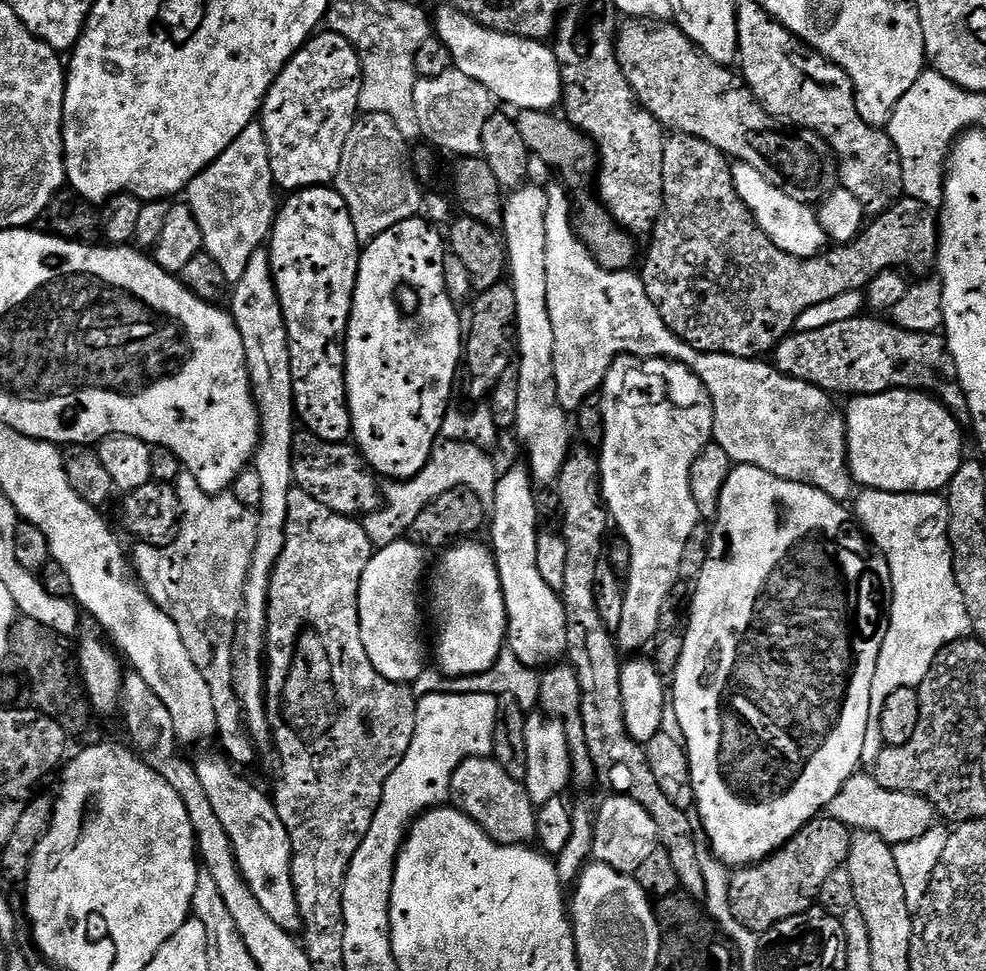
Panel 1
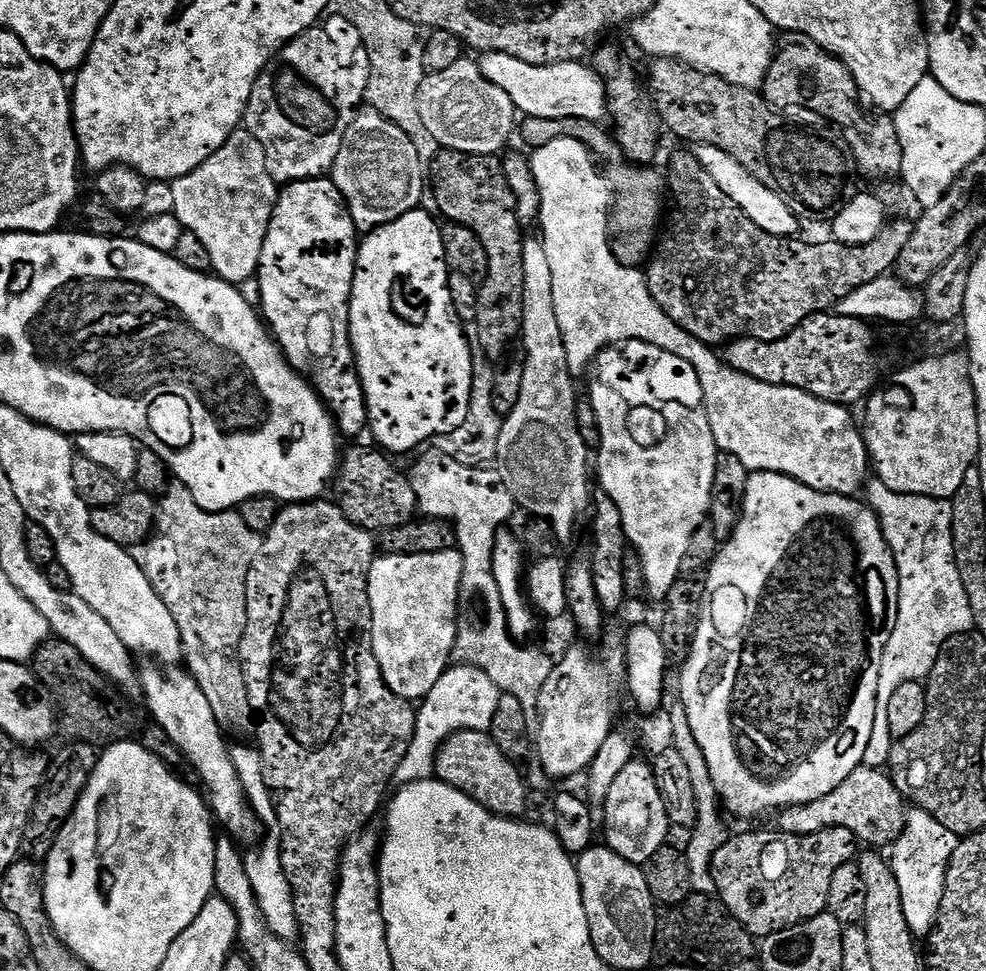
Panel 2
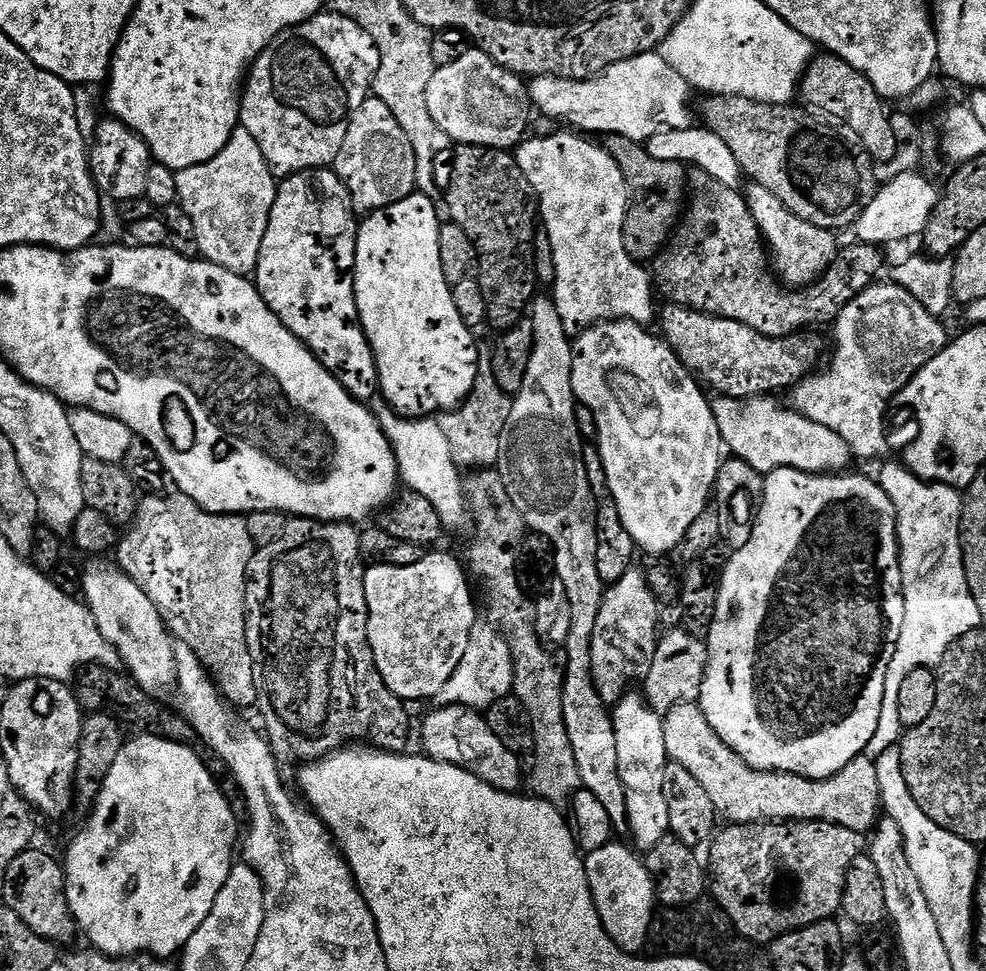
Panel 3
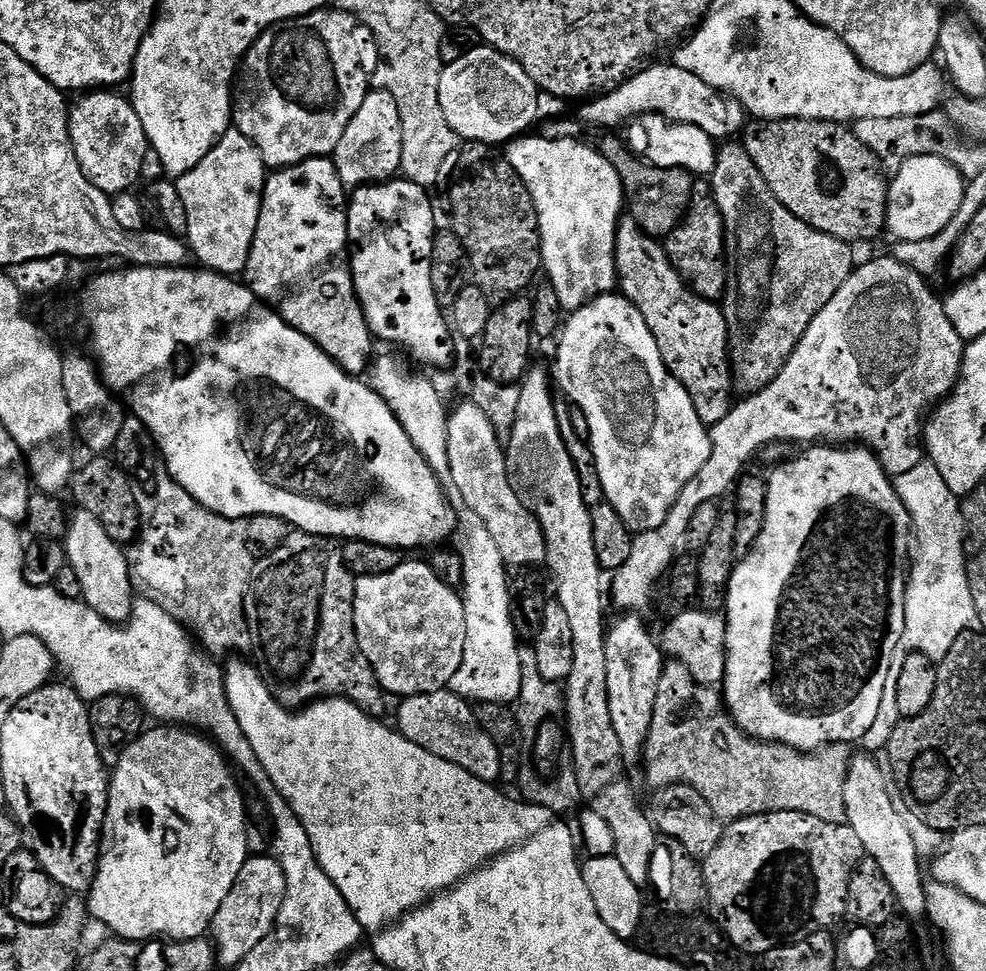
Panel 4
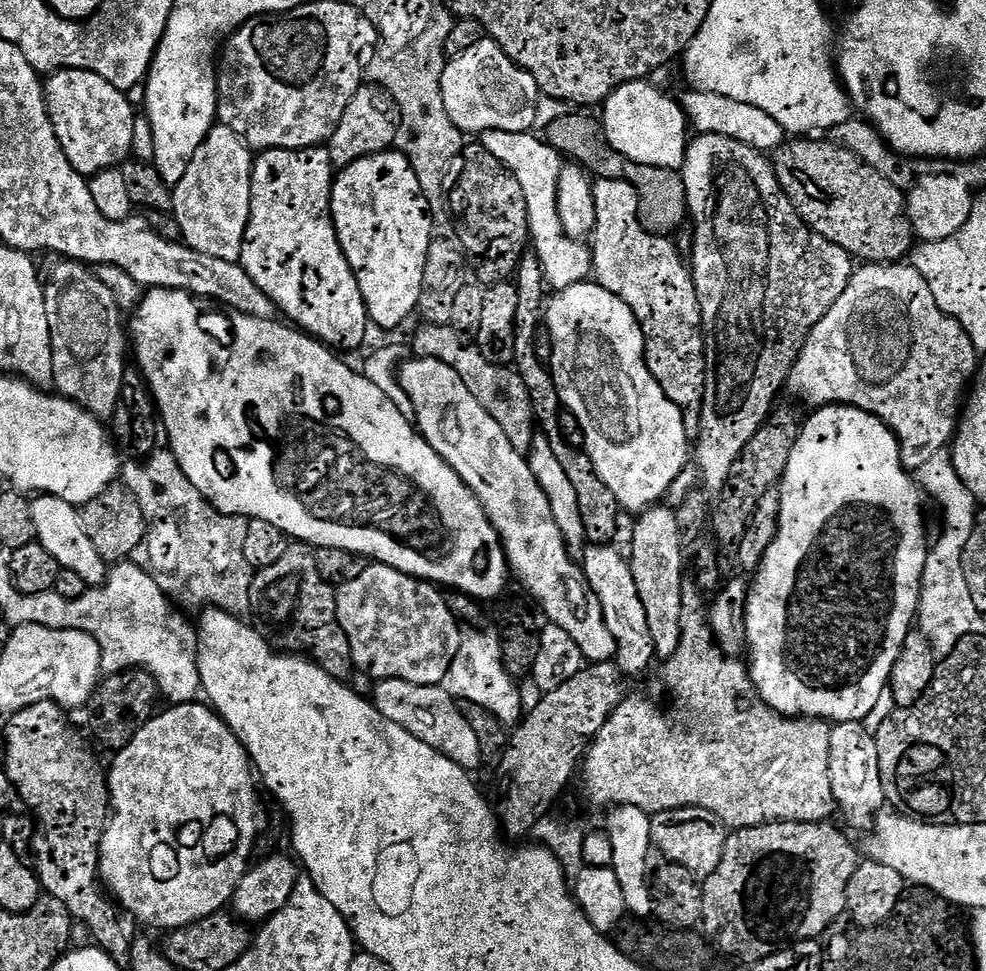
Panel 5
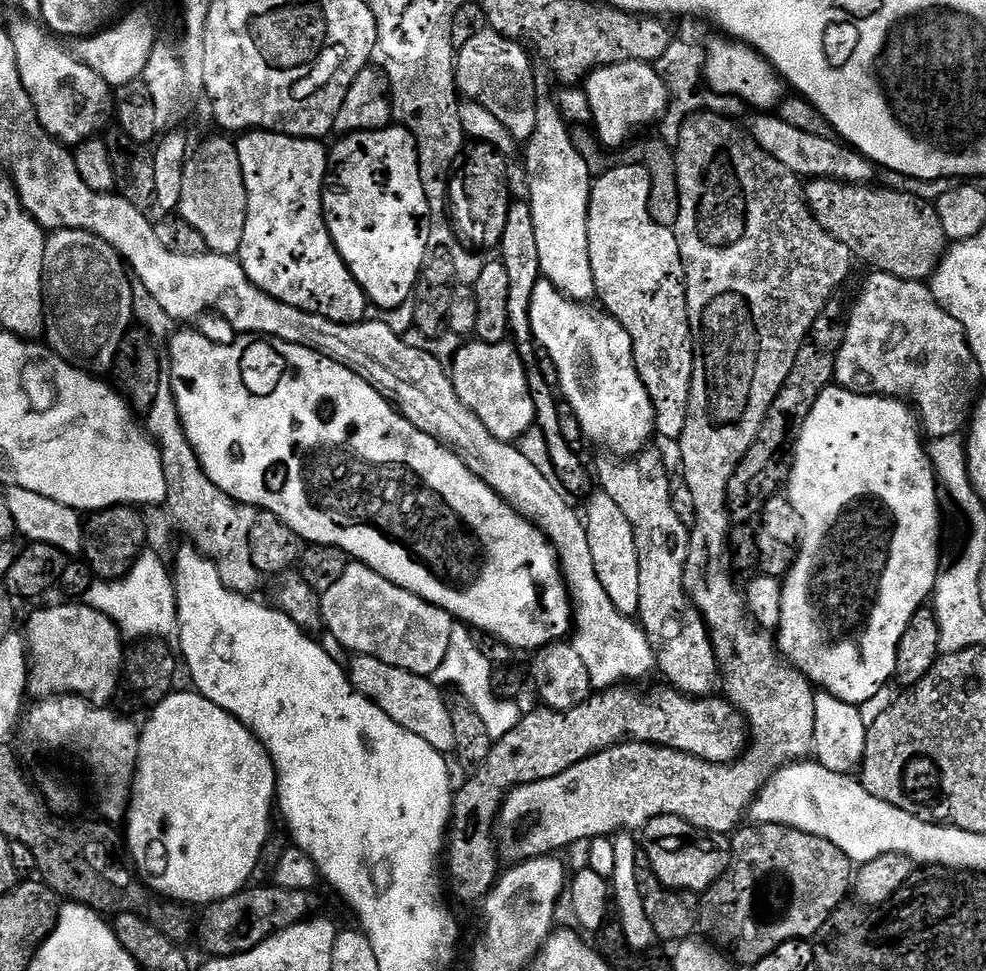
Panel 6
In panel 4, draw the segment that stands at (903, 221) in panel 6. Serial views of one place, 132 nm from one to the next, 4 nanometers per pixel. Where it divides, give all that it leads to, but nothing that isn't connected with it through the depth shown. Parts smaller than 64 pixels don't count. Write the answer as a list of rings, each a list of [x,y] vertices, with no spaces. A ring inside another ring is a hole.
[[[762,120],[743,129],[742,143],[762,178],[766,178],[766,186],[770,186],[774,198],[814,230],[853,246],[885,231],[889,181],[878,157],[859,141],[851,127],[830,120]]]

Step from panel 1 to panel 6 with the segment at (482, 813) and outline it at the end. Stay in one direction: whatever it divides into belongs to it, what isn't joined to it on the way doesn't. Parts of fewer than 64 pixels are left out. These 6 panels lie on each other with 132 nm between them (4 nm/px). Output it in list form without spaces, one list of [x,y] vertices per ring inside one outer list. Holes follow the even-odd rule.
[[[353,655],[351,659],[352,665],[349,663],[346,671],[358,694],[373,700],[386,715],[398,722],[398,726],[402,726],[402,730],[418,734],[418,738],[430,742],[434,750],[445,754],[455,753],[456,731],[450,718],[450,710],[446,710],[445,693],[437,688],[429,677],[410,674],[410,670],[378,662],[378,658]]]

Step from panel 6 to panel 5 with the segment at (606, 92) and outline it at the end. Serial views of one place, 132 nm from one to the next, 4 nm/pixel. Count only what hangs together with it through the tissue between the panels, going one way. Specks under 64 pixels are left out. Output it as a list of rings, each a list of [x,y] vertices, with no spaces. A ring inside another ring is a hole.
[[[647,79],[623,84],[614,90],[602,105],[602,131],[615,152],[642,166],[658,166],[680,170],[690,143],[688,117],[679,99],[671,100],[666,93]]]

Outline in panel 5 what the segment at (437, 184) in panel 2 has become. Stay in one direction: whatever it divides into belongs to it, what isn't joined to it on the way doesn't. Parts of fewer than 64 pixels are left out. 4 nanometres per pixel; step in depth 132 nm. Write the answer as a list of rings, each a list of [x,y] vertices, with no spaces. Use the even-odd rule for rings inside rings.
[[[469,143],[462,153],[462,165],[464,169],[460,177],[455,180],[450,188],[450,208],[456,215],[456,232],[467,263],[476,271],[475,279],[491,286],[507,281],[520,266],[520,259],[530,248],[530,233],[528,230],[528,207],[522,186],[518,178],[509,168],[505,168],[502,161],[494,158],[490,150],[486,150],[483,143]]]

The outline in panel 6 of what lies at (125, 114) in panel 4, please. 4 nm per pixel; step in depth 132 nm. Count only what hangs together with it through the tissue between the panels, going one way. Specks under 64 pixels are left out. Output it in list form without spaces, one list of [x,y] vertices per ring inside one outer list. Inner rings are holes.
[[[19,18],[7,25],[18,58],[18,74],[36,111],[41,126],[65,146],[75,146],[99,137],[114,116],[114,92],[90,66],[76,59],[71,51],[51,44],[49,33],[39,23]]]

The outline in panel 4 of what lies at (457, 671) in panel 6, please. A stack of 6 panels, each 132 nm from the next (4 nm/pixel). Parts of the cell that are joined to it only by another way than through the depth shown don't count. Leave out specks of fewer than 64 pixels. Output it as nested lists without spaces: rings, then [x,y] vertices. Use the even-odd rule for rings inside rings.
[[[459,509],[458,540],[459,536],[458,551],[464,567],[462,599],[466,610],[466,650],[450,691],[469,702],[512,706],[519,701],[522,690],[522,644],[510,610],[510,568],[504,563],[494,538],[490,538],[490,530],[486,530],[482,518],[478,518],[474,510]]]

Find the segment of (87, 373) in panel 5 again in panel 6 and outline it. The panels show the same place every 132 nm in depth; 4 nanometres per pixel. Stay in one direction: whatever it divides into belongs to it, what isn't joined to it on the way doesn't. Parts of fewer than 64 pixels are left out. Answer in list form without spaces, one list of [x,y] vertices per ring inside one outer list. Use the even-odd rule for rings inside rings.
[[[73,228],[55,229],[46,239],[46,250],[44,251],[44,336],[46,343],[53,352],[57,352],[66,362],[70,362],[75,368],[81,368],[84,372],[93,374],[104,374],[104,371],[111,369],[116,363],[116,356],[120,353],[122,338],[133,327],[134,317],[132,315],[132,281],[129,269],[120,252],[110,246],[102,238],[98,238],[93,232],[86,230],[74,230]]]

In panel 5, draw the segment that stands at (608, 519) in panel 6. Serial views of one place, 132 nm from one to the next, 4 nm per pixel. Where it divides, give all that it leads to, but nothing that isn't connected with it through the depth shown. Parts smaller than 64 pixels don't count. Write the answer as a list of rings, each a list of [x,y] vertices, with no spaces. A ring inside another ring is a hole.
[[[612,544],[591,545],[584,554],[584,560],[582,556],[584,575],[587,576],[588,585],[594,590],[594,594],[598,594],[606,626],[610,626],[610,634],[614,634],[616,639],[615,663],[625,677],[640,676],[651,666],[652,660],[657,659],[657,654],[654,650],[654,638],[650,638],[650,625],[646,622],[646,606],[642,606],[642,598],[638,598],[638,586],[634,586],[634,574],[629,557],[625,553],[623,556]]]

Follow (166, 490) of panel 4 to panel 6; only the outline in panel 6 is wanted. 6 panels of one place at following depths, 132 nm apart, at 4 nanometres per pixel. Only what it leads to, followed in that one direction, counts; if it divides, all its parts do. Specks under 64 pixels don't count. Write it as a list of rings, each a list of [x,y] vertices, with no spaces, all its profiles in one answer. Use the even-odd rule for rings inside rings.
[[[165,378],[158,386],[158,394],[154,397],[154,406],[146,413],[146,428],[156,447],[160,449],[162,470],[166,474],[166,486],[168,487],[168,497],[162,505],[164,516],[160,516],[156,521],[151,521],[148,524],[148,544],[153,549],[164,550],[168,539],[172,536],[172,528],[177,528],[182,535],[189,536],[192,539],[189,541],[194,547],[215,564],[222,582],[230,591],[245,594],[255,593],[252,591],[259,586],[260,580],[262,581],[261,572],[254,566],[254,562],[250,558],[250,526],[254,526],[257,509],[230,498],[230,494],[226,494],[221,488],[214,486],[214,482],[210,482],[208,475],[200,468],[198,454],[194,450],[194,446],[190,446],[184,433],[184,427],[180,424],[178,402],[174,398],[171,379]]]

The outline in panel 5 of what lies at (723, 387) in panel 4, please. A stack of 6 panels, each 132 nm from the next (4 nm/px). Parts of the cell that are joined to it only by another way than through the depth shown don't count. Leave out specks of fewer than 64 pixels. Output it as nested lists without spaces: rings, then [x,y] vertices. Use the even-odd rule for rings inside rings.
[[[597,179],[592,185],[596,226],[590,237],[595,283],[620,296],[638,318],[644,335],[644,360],[666,398],[684,411],[689,441],[700,437],[706,354],[702,310],[689,265],[667,236],[655,236],[638,219],[638,194],[625,180]]]

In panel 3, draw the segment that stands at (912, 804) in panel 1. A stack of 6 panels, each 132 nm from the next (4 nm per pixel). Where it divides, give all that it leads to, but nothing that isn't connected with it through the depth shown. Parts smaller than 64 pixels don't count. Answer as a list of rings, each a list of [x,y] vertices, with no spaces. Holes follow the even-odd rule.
[[[699,703],[676,704],[663,717],[663,722],[669,761],[682,766],[682,770],[690,770],[702,790],[710,794],[717,813],[723,819],[725,816],[729,825],[821,820],[868,834],[881,819],[878,774],[875,763],[867,755],[854,758],[850,766],[826,780],[807,780],[789,772],[755,772],[714,734]]]

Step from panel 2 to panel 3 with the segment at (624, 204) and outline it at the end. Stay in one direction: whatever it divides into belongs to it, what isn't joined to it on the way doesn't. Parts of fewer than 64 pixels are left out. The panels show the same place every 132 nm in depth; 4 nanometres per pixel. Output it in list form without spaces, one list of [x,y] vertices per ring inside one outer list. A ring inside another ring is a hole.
[[[605,135],[602,147],[612,155],[614,162],[622,170],[629,189],[635,195],[636,192],[640,195],[637,200],[635,197],[631,201],[624,219],[626,254],[630,254],[630,258],[637,262],[651,262],[663,252],[664,245],[682,219],[682,209],[686,204],[685,165],[654,158],[643,143],[621,136]]]

